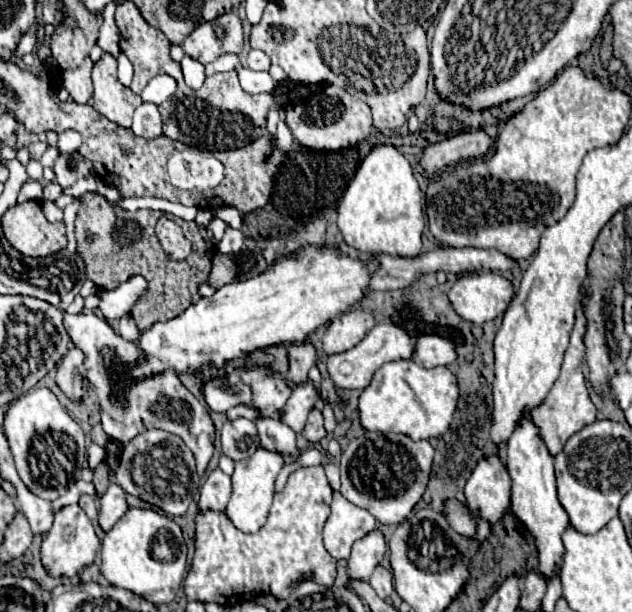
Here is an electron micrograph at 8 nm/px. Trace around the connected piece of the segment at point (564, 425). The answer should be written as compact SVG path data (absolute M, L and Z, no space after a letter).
M582 298L578 304L578 310L576 310L576 324L570 334L570 344L564 354L562 372L560 372L558 380L554 382L552 390L548 392L548 398L540 406L536 406L536 410L532 410L534 424L540 428L540 434L552 456L556 456L562 450L564 442L574 432L578 432L580 428L584 428L596 420L596 406L590 400L586 378L582 372L584 370L584 330L586 330L586 318L584 318L584 298Z

